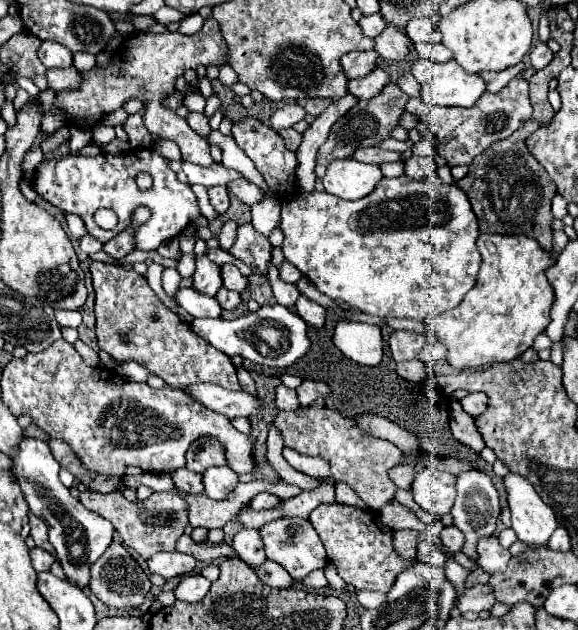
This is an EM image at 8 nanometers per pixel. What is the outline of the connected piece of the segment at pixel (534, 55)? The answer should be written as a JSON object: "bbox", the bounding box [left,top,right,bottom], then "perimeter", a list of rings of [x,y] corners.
{"bbox":[530,44,552,70],"perimeter":[[[536,44],[534,48],[532,48],[532,52],[530,52],[530,60],[532,60],[532,66],[536,68],[536,70],[540,70],[540,68],[544,68],[544,66],[548,66],[548,62],[552,60],[552,52],[550,52],[550,48],[546,46],[546,44]]]}

